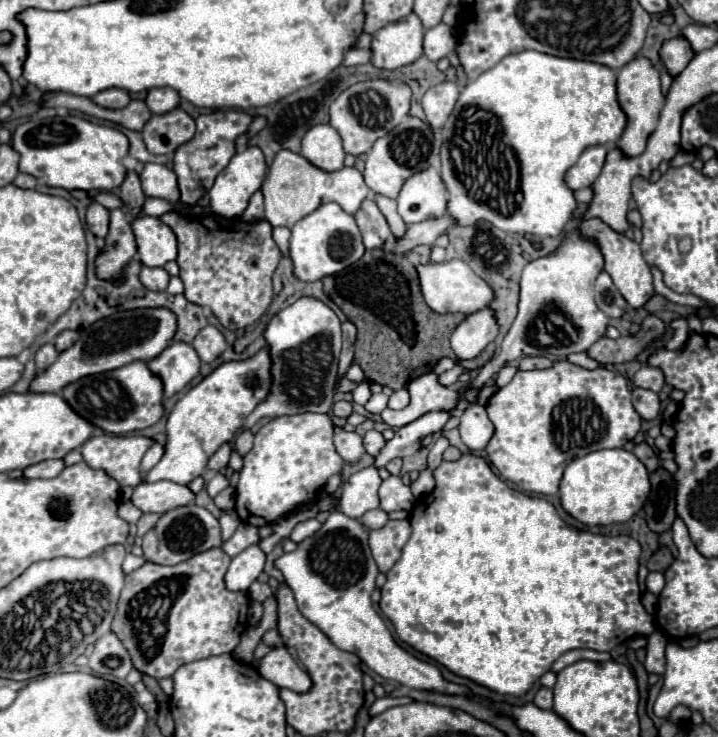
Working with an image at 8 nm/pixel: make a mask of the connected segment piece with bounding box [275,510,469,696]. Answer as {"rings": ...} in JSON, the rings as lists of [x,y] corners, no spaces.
{"rings":[[[335,510],[313,536],[299,542],[293,552],[287,552],[275,560],[275,568],[281,570],[285,584],[295,594],[299,612],[311,620],[337,648],[357,654],[383,678],[397,680],[417,690],[469,696],[465,686],[445,682],[435,664],[423,662],[405,652],[393,640],[385,622],[375,612],[371,594],[375,590],[375,578],[379,570],[371,556],[367,536],[369,530],[359,520],[343,516],[343,512]]]}

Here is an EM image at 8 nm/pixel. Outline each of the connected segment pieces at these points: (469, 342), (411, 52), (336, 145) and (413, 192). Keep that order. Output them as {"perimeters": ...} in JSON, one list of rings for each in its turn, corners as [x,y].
{"perimeters":[[[[483,308],[467,316],[451,336],[451,348],[457,360],[475,358],[491,340],[495,340],[499,326],[493,318],[491,308]]],[[[415,14],[379,28],[371,40],[371,64],[383,70],[413,64],[423,54],[423,34],[423,24]]],[[[329,124],[313,126],[303,138],[301,156],[319,170],[335,172],[343,168],[343,158],[345,158],[341,136]]],[[[427,168],[411,176],[403,184],[397,204],[399,214],[407,224],[443,216],[447,208],[447,190],[439,172],[435,168]]]]}

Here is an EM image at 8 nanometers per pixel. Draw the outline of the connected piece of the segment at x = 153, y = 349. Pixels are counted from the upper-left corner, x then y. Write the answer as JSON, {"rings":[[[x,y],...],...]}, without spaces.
{"rings":[[[137,308],[103,318],[91,324],[89,328],[81,330],[81,338],[71,348],[61,352],[53,366],[35,376],[31,390],[59,394],[67,384],[79,378],[109,372],[125,364],[131,364],[135,360],[149,362],[173,342],[175,328],[177,328],[177,316],[169,308]]]}

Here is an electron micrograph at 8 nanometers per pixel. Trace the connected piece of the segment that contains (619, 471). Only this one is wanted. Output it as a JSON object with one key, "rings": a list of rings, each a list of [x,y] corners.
{"rings":[[[623,448],[597,450],[575,458],[563,472],[559,486],[561,506],[567,514],[587,526],[605,526],[627,522],[635,516],[649,496],[649,472],[633,452]]]}

